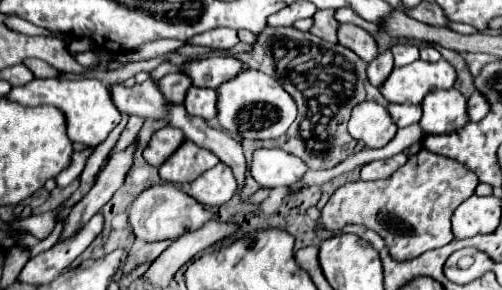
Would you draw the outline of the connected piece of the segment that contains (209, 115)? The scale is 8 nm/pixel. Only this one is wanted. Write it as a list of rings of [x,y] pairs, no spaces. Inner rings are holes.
[[[190,86],[184,98],[184,108],[190,116],[200,116],[204,120],[216,118],[216,90]]]

